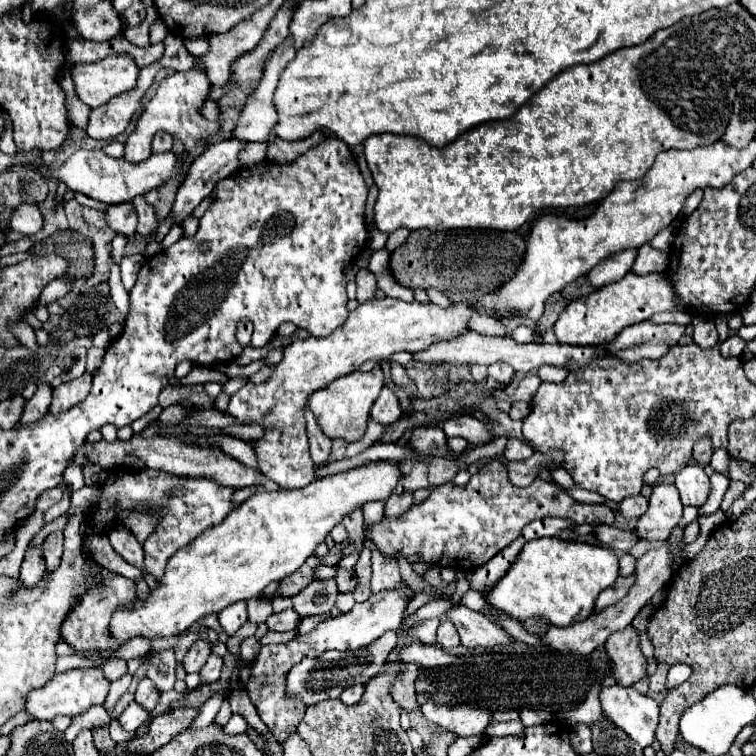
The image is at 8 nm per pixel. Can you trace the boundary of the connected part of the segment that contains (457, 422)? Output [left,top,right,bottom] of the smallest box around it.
[443,413,493,445]

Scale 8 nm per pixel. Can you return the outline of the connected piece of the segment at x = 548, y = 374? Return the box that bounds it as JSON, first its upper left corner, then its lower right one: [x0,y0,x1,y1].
[539,367,569,383]

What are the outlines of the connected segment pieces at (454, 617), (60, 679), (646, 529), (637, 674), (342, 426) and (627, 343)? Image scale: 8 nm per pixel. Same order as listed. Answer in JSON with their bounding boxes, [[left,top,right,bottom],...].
[[447,607,513,649],[25,669,111,721],[637,483,683,541],[605,625,647,687],[309,367,385,443],[607,321,685,363]]

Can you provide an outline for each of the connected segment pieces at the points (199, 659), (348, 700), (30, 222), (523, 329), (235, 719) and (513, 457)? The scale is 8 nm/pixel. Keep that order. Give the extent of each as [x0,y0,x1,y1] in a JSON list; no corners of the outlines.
[[183,639,211,673],[339,685,365,705],[9,203,43,235],[510,325,542,343],[223,715,247,735],[503,439,533,461]]

